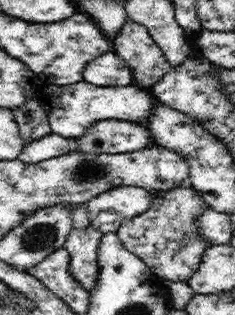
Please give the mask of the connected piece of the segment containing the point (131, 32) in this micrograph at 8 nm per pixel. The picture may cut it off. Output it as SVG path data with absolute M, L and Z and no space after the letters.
M128 16L124 24L122 34L110 39L111 47L126 59L132 69L134 83L148 90L169 73L172 63L141 22Z

